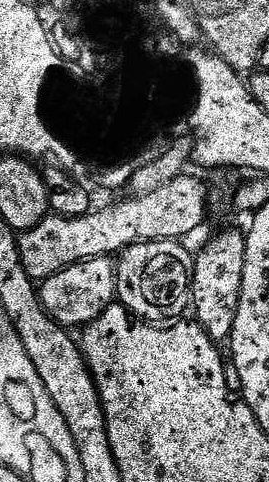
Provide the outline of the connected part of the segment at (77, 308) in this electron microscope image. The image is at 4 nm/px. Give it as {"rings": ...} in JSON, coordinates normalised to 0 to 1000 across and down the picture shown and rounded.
{"rings":[[[346,533],[323,541],[286,541],[279,550],[260,550],[249,558],[160,581],[149,591],[149,614],[160,637],[182,649],[193,664],[216,668],[234,678],[271,678],[268,674],[316,678],[338,666],[357,666],[405,633],[428,631],[431,610],[431,550],[409,533]]]}

